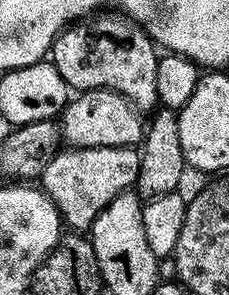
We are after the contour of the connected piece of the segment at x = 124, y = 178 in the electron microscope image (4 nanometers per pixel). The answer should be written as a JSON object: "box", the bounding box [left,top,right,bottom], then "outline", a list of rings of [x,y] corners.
{"box":[39,147,140,230],"outline":[[[135,147],[68,148],[53,156],[44,168],[39,183],[56,203],[60,219],[69,229],[88,230],[96,215],[120,192],[127,192],[139,178],[140,155]]]}

